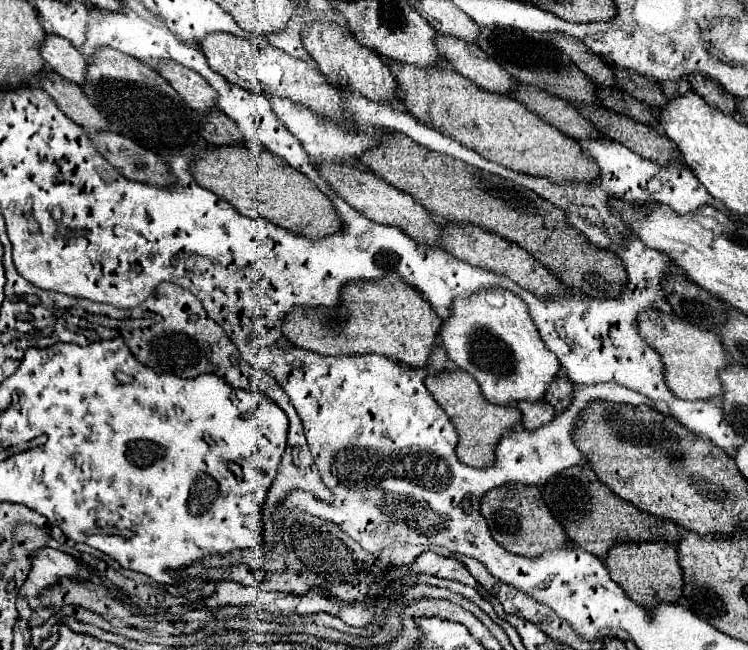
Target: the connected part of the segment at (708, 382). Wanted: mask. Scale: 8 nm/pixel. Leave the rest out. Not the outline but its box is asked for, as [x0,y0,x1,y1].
[638,310,728,400]

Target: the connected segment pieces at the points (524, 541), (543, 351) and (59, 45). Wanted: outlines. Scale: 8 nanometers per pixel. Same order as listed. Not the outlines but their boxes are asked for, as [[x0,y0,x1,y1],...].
[[480,484,568,558],[440,288,560,404],[40,34,88,86]]

